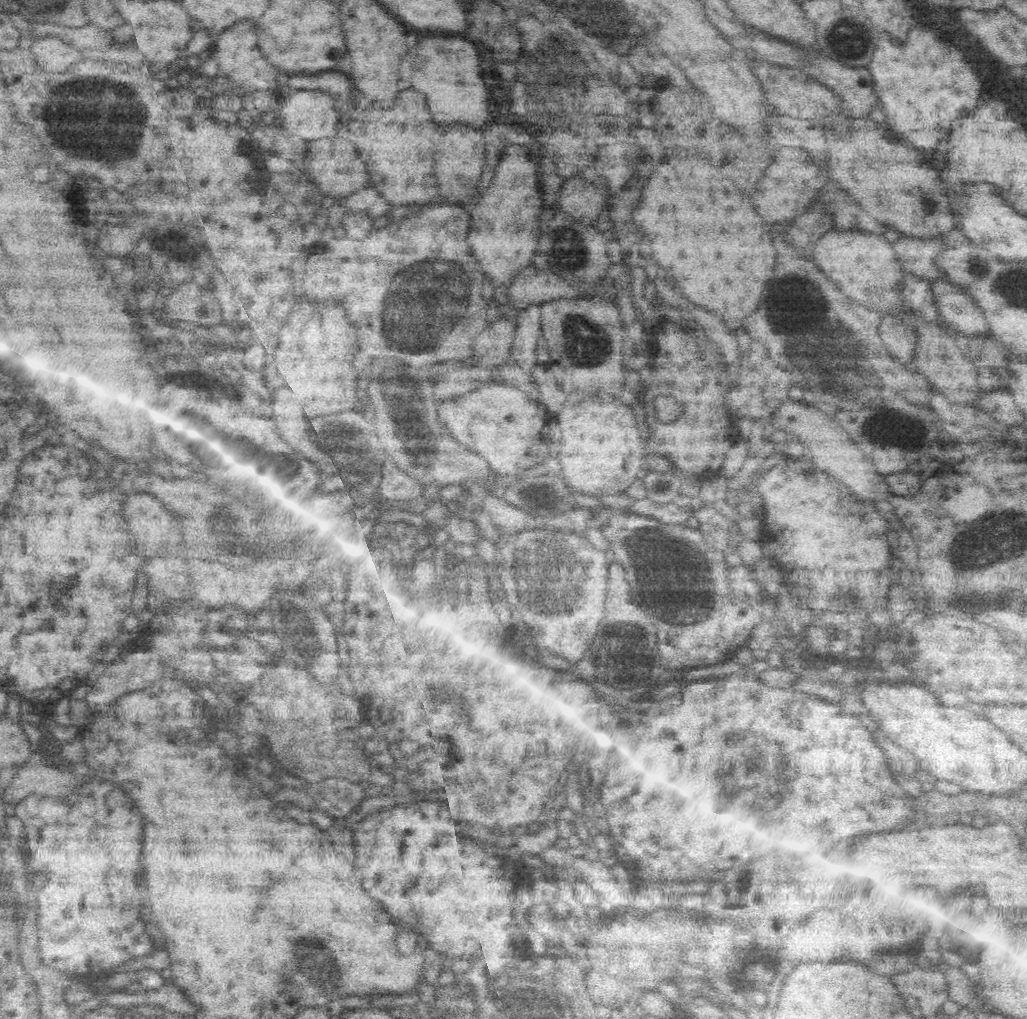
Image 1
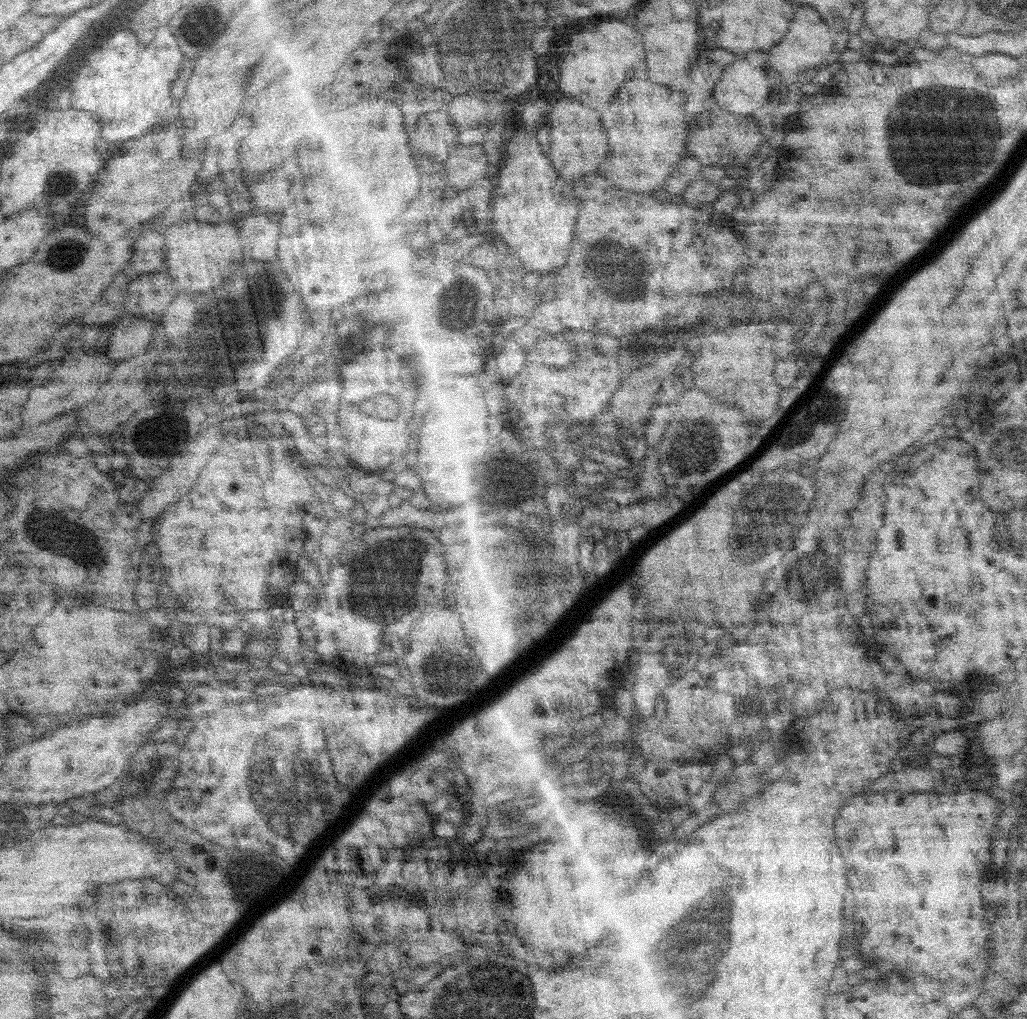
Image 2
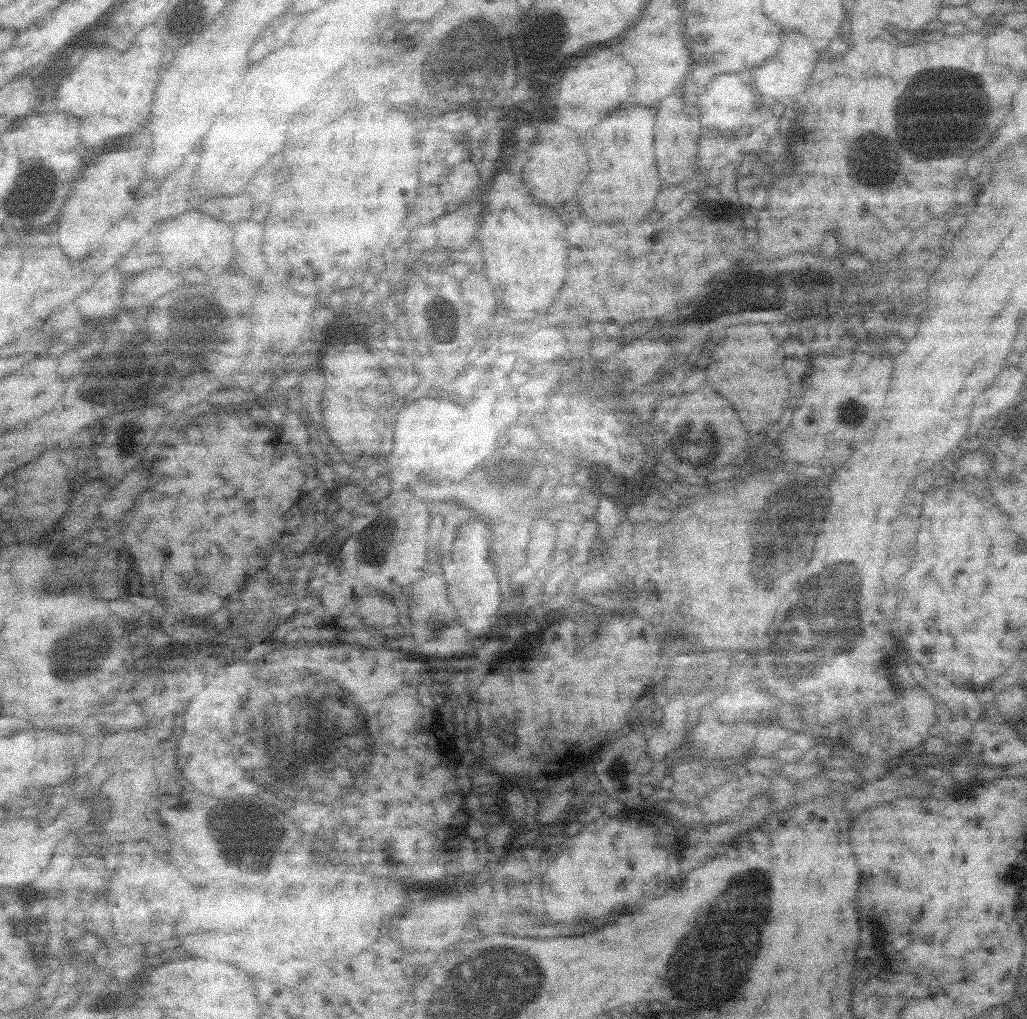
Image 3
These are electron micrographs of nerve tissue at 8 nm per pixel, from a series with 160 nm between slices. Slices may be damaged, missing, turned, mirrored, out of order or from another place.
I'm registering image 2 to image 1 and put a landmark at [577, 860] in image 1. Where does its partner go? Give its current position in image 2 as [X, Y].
[435, 843]

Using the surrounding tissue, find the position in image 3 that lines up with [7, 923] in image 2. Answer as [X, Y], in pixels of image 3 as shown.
[6, 889]

